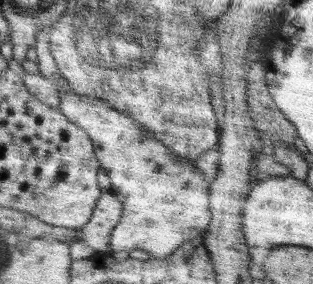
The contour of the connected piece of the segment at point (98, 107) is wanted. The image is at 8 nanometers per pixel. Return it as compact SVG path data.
M71 85L56 86L60 96L60 112L75 126L85 131L94 146L94 153L100 162L100 168L109 173L112 185L110 191L121 200L123 212L120 221L113 229L107 254L131 251L139 248L145 250L150 258L171 256L177 248L202 236L211 222L209 189L210 183L205 180L203 172L195 167L194 161L187 161L173 153L173 149L155 138L155 133L147 130L141 123L113 109L106 100L89 93L80 95L71 89Z

